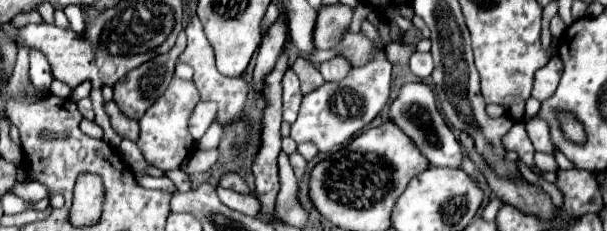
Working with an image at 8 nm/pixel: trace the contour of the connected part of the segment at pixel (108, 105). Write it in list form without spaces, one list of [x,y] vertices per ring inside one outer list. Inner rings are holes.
[[[113,100],[105,102],[105,104],[103,104],[103,108],[105,108],[105,112],[109,114],[111,126],[113,126],[113,130],[115,130],[117,134],[121,134],[121,136],[123,136],[123,138],[127,138],[127,140],[137,140],[139,124],[137,124],[135,120],[127,118],[127,116],[119,110],[119,106],[117,106]]]

